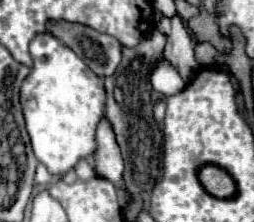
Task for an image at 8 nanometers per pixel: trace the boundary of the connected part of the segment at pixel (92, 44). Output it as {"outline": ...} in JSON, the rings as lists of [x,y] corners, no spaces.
{"outline":[[[47,21],[47,31],[71,47],[95,75],[113,75],[121,59],[121,43],[87,25],[71,21]]]}

